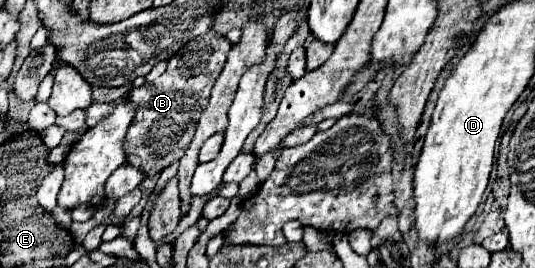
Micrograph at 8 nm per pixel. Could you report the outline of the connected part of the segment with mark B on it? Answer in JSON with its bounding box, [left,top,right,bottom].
[125,31,231,177]

